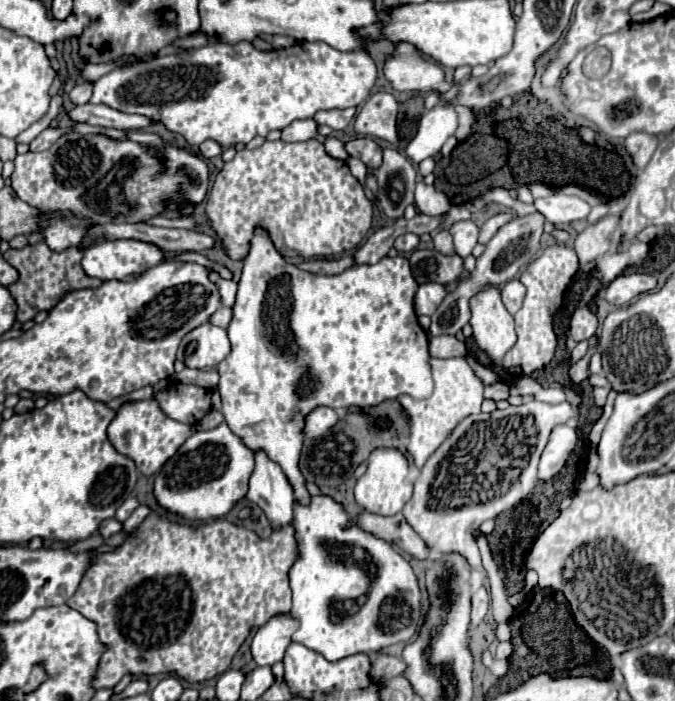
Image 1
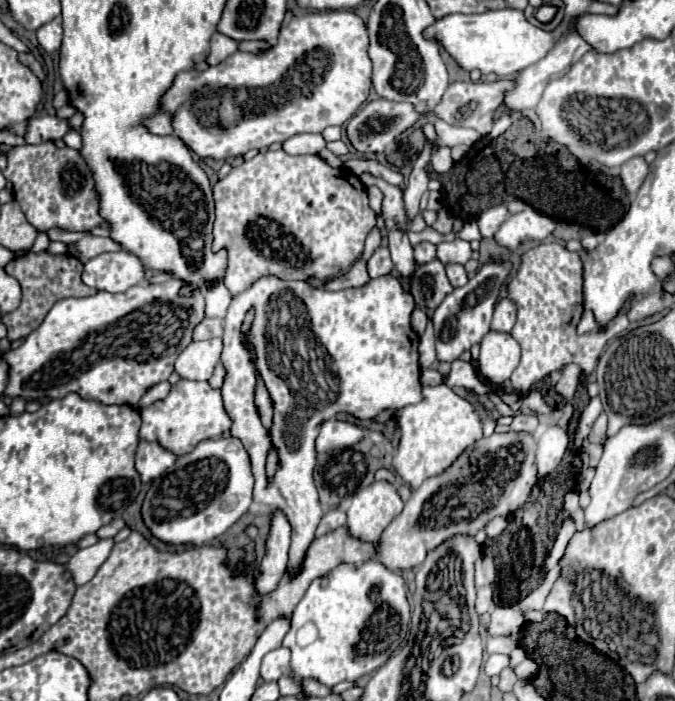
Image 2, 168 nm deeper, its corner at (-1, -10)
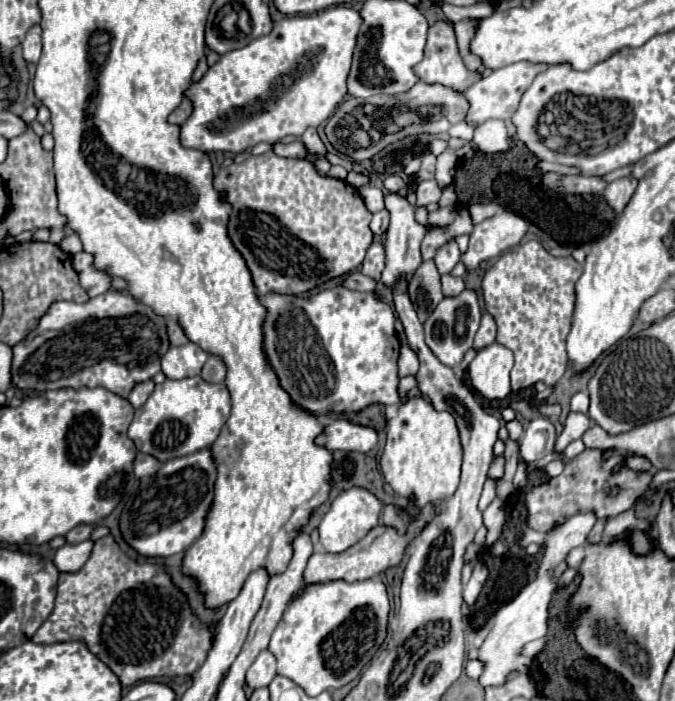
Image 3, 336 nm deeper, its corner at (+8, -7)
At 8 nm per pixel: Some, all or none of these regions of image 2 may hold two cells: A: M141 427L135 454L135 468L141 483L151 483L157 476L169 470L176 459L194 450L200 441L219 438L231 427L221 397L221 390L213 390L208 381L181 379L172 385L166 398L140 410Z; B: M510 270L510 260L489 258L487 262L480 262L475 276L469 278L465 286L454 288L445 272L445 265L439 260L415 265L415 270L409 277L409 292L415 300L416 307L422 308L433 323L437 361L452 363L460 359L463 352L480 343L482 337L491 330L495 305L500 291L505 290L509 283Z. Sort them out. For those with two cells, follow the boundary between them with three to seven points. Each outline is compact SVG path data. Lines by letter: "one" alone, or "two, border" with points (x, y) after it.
A: two, border (139, 439), (155, 440), (178, 457)
B: two, border (454, 288), (441, 302), (430, 315)

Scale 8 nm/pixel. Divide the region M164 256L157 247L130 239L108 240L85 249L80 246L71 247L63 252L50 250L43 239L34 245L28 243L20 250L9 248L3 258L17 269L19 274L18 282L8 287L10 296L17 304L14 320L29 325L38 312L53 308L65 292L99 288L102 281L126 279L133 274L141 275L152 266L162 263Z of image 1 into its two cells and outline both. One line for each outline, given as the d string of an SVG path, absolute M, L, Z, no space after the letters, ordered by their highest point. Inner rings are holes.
M43 239L34 245L29 244L20 250L9 248L3 258L9 262L13 268L17 269L19 274L18 282L8 287L10 296L17 304L14 320L21 324L29 325L38 312L50 310L57 301L63 297L65 292L73 290L82 290L85 288L99 288L102 280L92 278L85 274L81 259L84 249L78 247L66 248L63 252L50 250Z
M118 239L84 249L81 266L92 278L121 280L162 263L164 253L140 240Z

